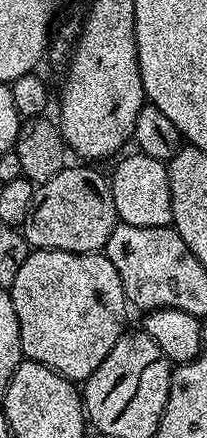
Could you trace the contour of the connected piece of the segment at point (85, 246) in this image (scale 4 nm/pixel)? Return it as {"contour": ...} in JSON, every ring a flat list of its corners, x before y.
{"contour":[[66,165,51,181,34,190,31,209,23,224,23,234,30,248,47,251,74,251,80,255,97,253,117,228,113,188,110,180,96,171,96,166]]}

